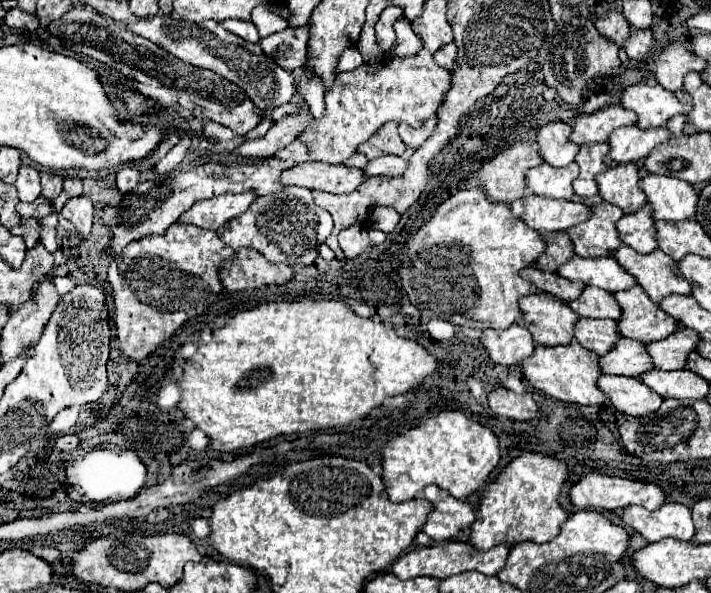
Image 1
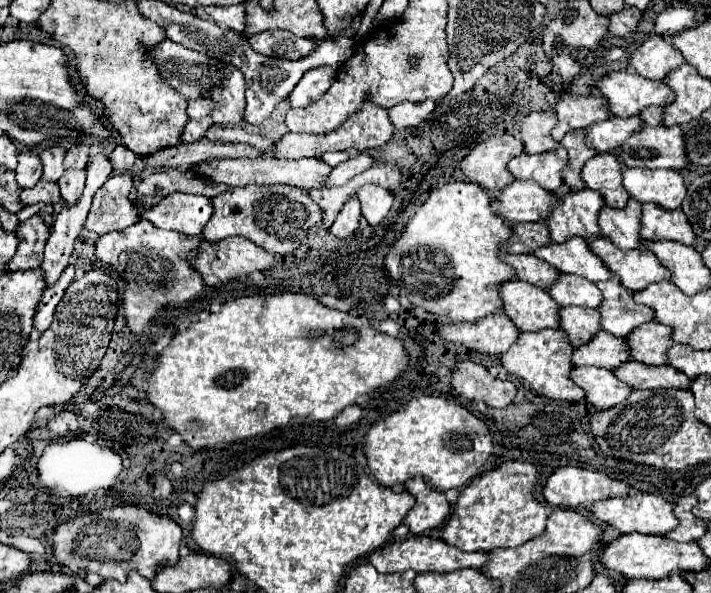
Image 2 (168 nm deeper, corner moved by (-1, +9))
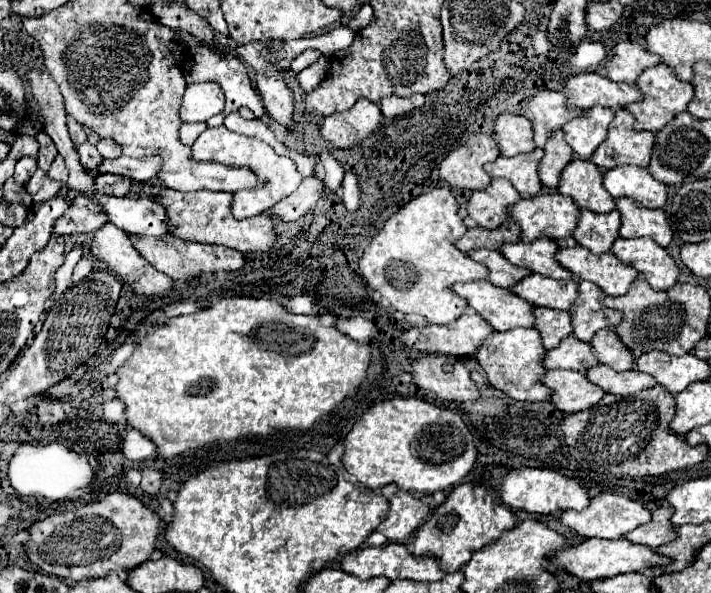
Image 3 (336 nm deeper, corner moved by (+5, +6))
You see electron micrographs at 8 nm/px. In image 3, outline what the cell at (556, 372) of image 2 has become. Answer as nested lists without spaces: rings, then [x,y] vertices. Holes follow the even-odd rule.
[[[513,329],[503,333],[489,335],[479,351],[477,361],[483,367],[487,379],[491,385],[503,393],[507,393],[511,399],[517,401],[549,401],[549,389],[541,387],[541,375],[545,375],[545,367],[541,367],[541,359],[545,355],[545,349],[541,347],[541,339],[535,329]]]

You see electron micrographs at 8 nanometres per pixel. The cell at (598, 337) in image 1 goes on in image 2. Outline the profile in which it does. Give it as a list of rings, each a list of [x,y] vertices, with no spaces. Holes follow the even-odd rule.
[[[561,308],[559,316],[561,316],[561,328],[569,334],[569,340],[575,348],[585,346],[587,342],[591,342],[591,338],[601,330],[599,310],[593,310],[593,308]]]

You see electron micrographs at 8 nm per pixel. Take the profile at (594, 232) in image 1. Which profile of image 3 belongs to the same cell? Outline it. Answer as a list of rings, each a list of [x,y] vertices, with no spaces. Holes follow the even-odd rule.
[[[547,193],[519,199],[507,209],[507,215],[521,227],[521,241],[539,237],[557,241],[573,233],[579,219],[579,207],[569,197]]]

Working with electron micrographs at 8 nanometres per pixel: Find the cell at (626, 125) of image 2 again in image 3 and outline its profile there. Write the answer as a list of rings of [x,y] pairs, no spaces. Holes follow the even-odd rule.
[[[591,107],[563,125],[565,141],[579,159],[591,159],[593,151],[605,141],[605,131],[613,119],[607,107]]]

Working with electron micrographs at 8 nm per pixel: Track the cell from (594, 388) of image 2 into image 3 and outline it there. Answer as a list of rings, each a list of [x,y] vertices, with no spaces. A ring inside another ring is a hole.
[[[551,369],[543,375],[541,383],[551,389],[549,401],[563,413],[589,409],[597,405],[597,401],[603,397],[603,391],[599,387],[593,387],[593,383],[589,383],[585,375],[577,371]]]

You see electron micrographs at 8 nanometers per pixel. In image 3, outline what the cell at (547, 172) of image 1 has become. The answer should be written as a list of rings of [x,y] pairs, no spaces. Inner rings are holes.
[[[537,147],[531,153],[521,153],[515,157],[497,157],[485,165],[485,171],[495,177],[505,177],[523,197],[537,195],[541,181],[537,179],[537,163],[541,161],[541,149]]]

